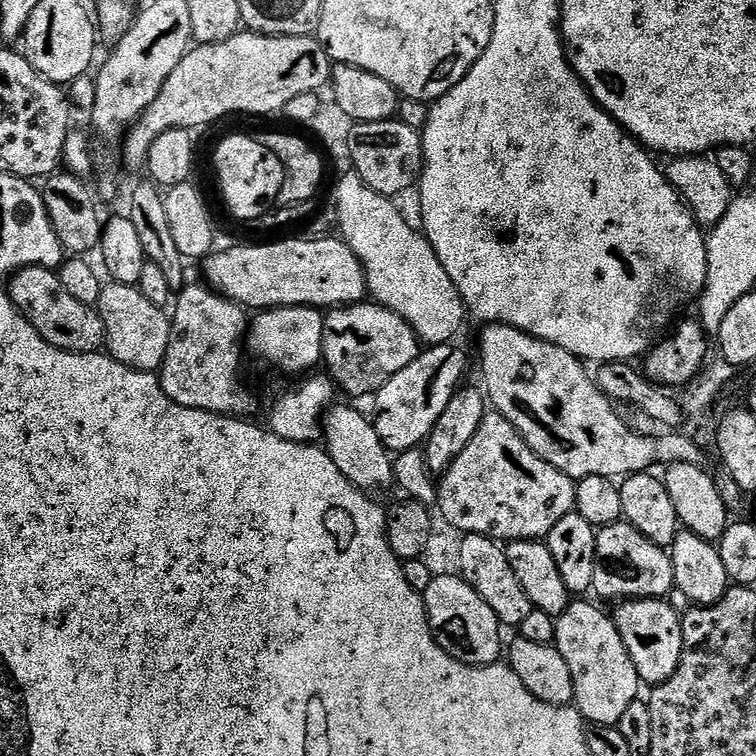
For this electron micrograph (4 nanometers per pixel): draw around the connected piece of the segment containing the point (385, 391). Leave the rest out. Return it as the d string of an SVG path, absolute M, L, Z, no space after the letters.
M451 343L433 345L416 357L416 360L399 371L376 394L378 416L374 418L379 436L389 451L401 454L421 447L434 426L440 423L442 414L455 396L468 362L465 352Z

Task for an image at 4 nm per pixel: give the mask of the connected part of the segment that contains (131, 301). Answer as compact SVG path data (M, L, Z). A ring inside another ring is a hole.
M108 282L100 295L98 311L104 323L106 348L112 359L140 372L156 372L163 368L172 341L172 322L163 307L150 302L139 287Z

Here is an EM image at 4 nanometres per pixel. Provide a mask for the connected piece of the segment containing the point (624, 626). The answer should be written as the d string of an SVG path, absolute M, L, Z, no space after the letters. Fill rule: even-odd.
M664 598L654 600L625 599L614 611L614 619L626 642L626 650L645 685L664 684L675 674L684 653L684 622Z

